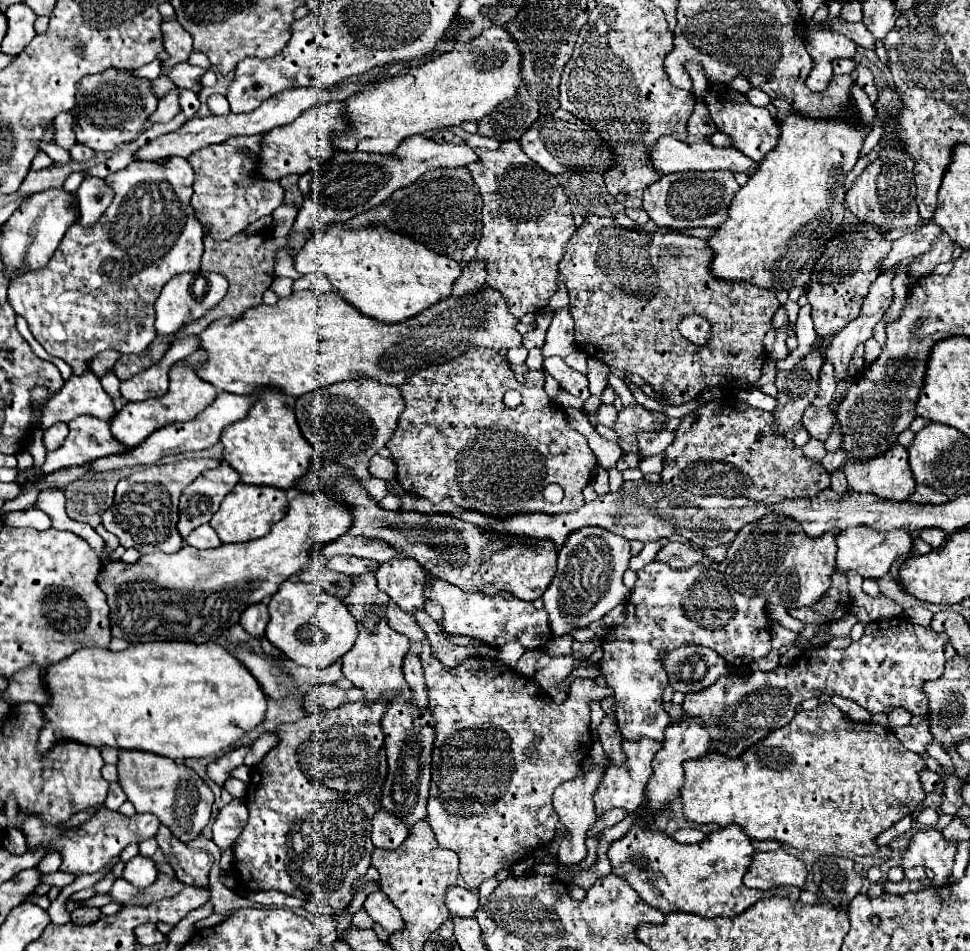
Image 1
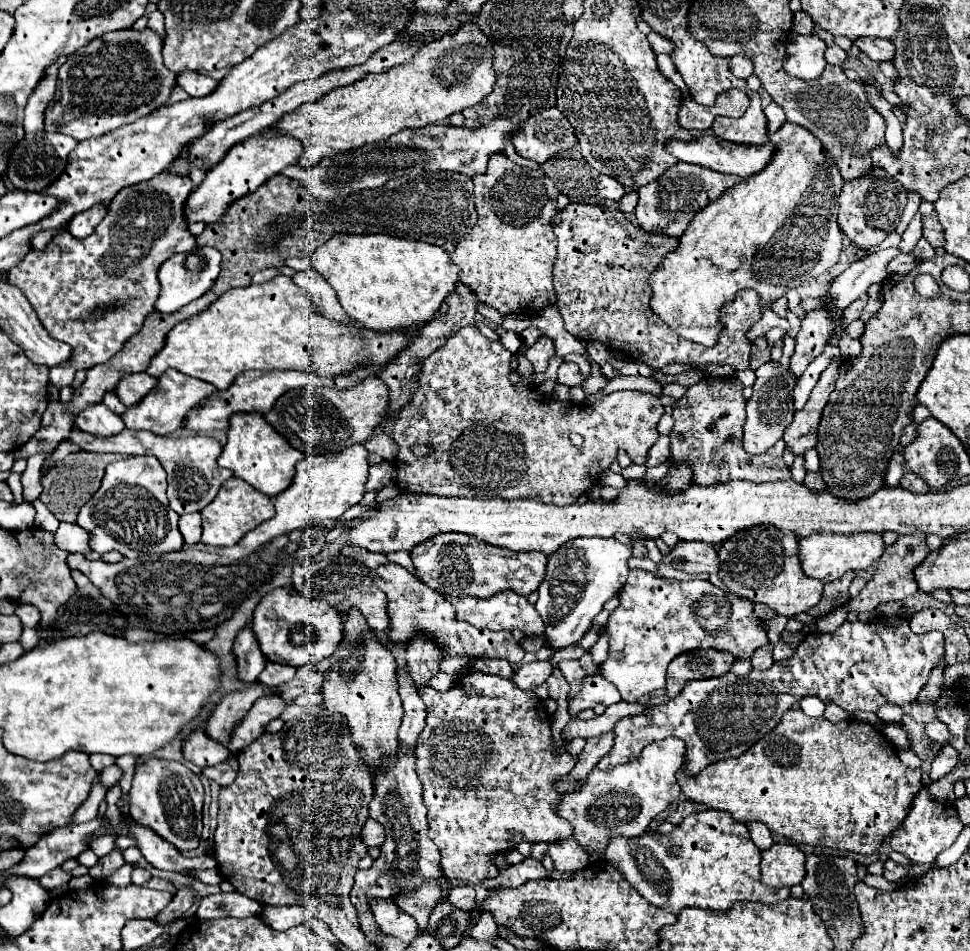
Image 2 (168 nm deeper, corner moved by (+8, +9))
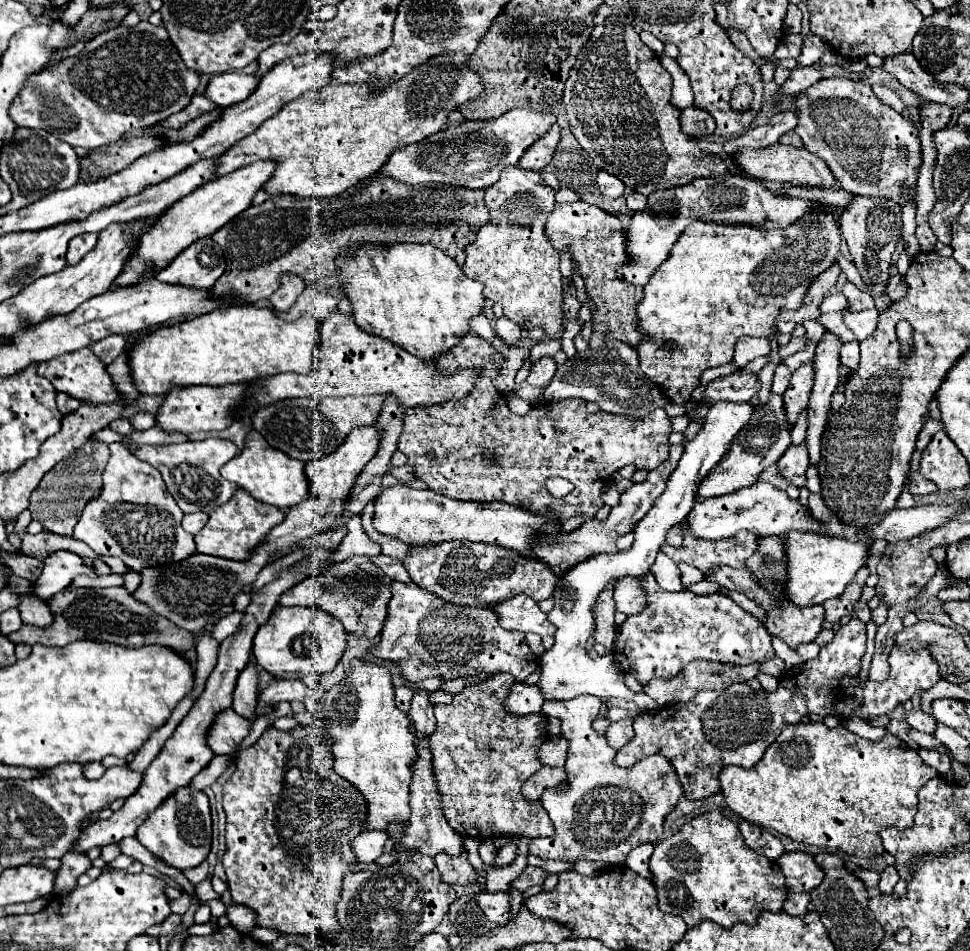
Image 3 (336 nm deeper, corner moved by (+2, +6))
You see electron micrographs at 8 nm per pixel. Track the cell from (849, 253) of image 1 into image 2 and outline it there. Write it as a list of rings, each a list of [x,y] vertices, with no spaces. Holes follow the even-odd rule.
[[[826,306],[820,308],[820,310],[808,312],[808,316],[802,318],[802,328],[800,328],[798,336],[796,336],[796,350],[794,350],[792,358],[790,358],[790,372],[792,372],[796,378],[800,378],[802,372],[806,370],[806,366],[808,366],[816,356],[820,356],[820,352],[824,350],[828,338],[830,338],[830,314],[826,314]]]

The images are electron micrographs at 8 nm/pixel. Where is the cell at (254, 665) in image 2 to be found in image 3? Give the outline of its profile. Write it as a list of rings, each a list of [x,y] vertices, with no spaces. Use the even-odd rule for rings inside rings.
[[[248,663],[248,667],[240,673],[238,683],[236,683],[236,691],[234,691],[234,703],[232,709],[246,717],[246,719],[254,719],[254,707],[256,707],[256,695],[258,695],[258,667],[254,663]]]

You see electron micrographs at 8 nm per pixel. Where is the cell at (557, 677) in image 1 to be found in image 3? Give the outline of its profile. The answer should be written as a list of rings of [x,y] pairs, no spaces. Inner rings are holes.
[[[516,681],[506,699],[506,711],[514,715],[538,713],[542,703],[544,703],[544,697],[540,697],[540,689],[536,689],[536,685]]]

